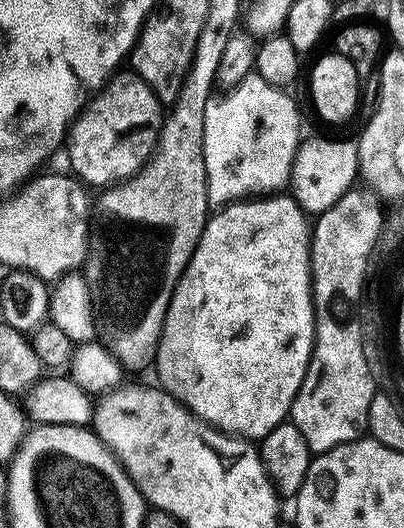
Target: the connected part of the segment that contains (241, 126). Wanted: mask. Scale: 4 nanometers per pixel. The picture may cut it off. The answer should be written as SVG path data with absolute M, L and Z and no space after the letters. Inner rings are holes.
M256 72L230 86L223 94L212 95L205 103L203 128L203 166L207 183L207 200L212 206L222 207L252 195L271 195L291 180L295 152L299 150L299 109L286 88L270 85Z

